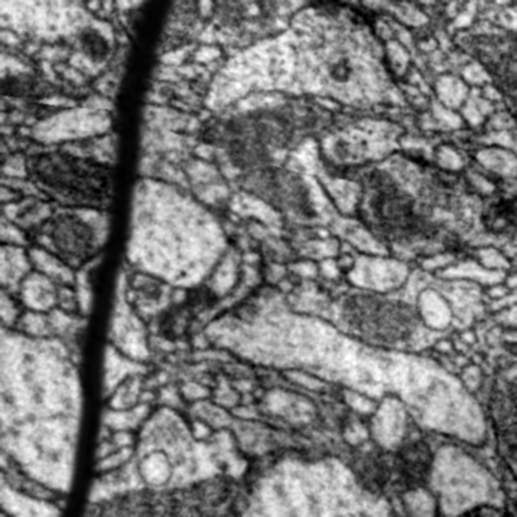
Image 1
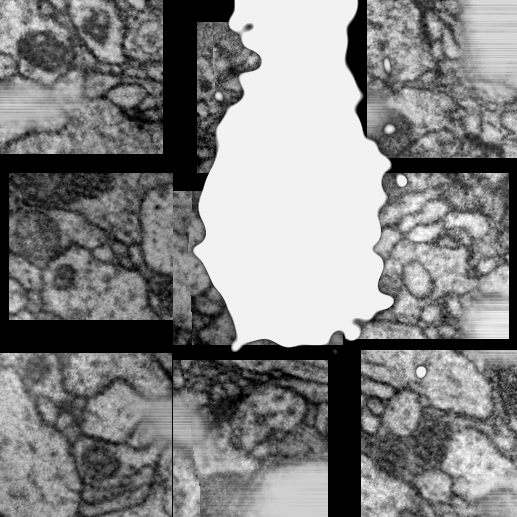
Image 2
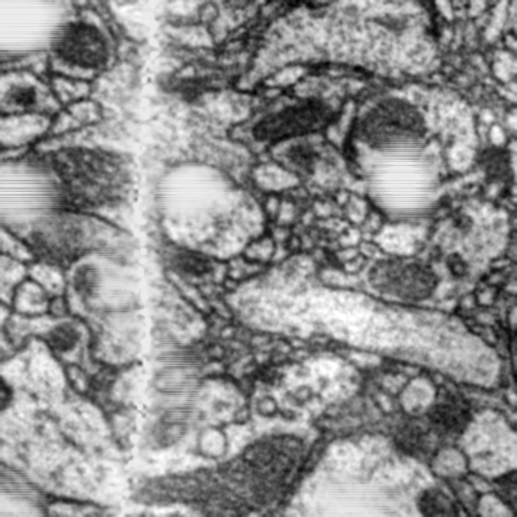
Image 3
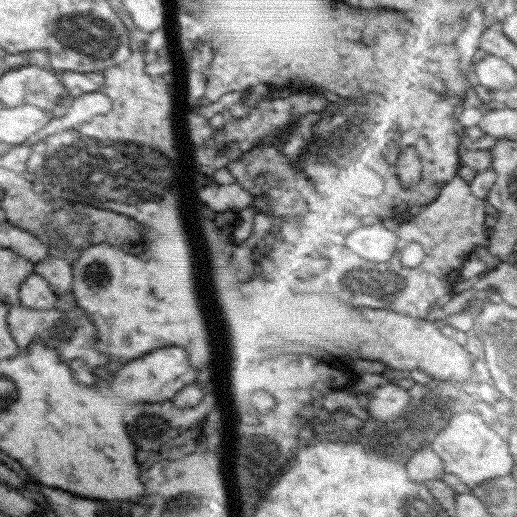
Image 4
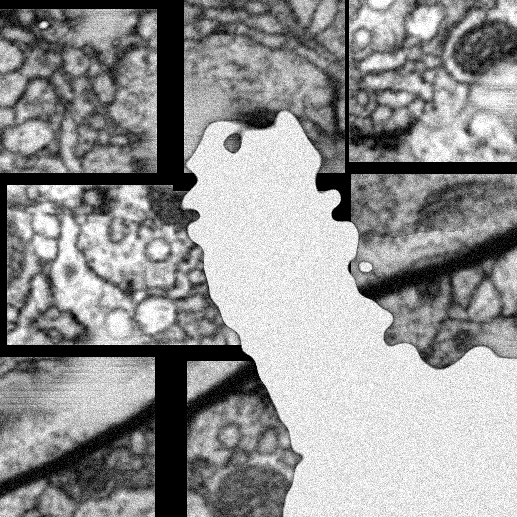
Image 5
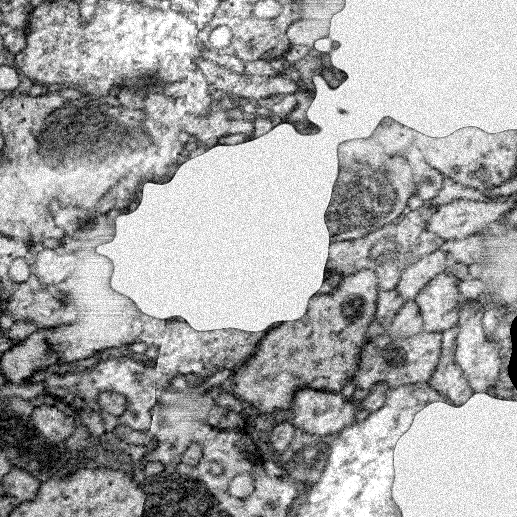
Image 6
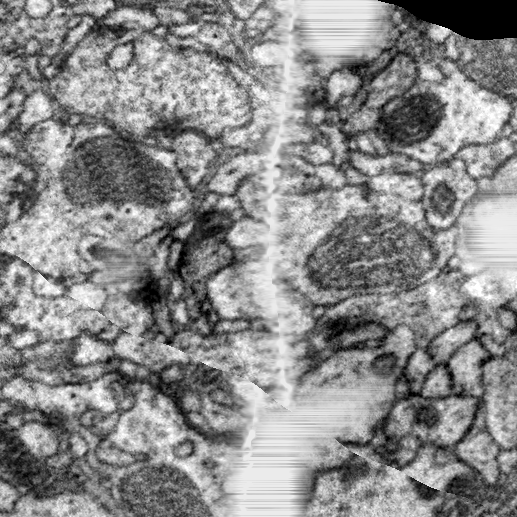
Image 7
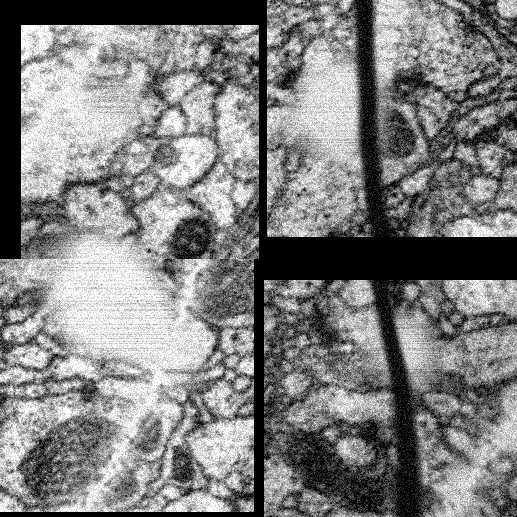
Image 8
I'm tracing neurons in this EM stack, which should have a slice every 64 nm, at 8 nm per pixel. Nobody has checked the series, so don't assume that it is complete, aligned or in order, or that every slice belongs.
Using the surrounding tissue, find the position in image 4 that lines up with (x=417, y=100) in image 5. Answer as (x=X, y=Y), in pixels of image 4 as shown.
(x=165, y=80)

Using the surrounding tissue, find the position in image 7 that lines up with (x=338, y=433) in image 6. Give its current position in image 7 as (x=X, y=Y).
(x=328, y=466)

